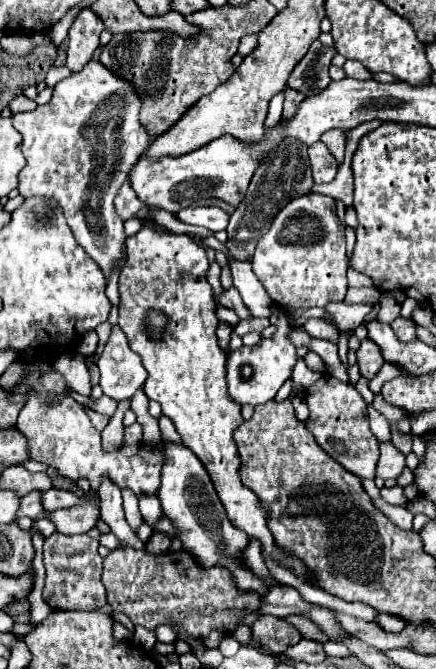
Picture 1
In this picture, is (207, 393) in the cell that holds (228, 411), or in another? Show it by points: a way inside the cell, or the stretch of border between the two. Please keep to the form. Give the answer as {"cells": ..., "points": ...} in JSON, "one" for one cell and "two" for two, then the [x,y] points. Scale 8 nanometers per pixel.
{"cells":"one","points":[[217,400]]}

